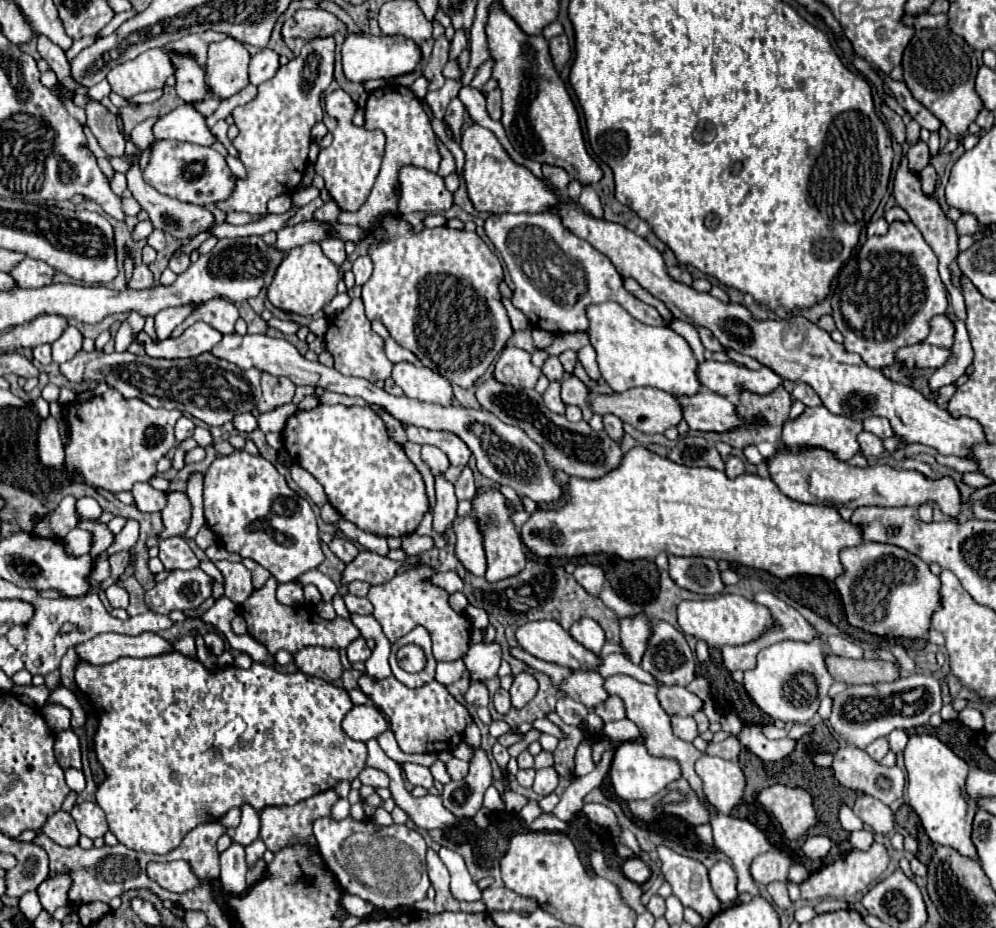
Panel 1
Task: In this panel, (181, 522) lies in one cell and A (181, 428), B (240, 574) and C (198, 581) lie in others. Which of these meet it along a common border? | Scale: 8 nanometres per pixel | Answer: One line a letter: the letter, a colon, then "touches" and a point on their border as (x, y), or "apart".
A: apart
B: apart
C: apart

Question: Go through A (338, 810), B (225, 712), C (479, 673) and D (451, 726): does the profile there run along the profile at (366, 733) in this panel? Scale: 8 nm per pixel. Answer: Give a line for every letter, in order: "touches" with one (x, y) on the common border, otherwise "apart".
A: apart
B: touches (344, 730)
C: apart
D: touches (377, 708)

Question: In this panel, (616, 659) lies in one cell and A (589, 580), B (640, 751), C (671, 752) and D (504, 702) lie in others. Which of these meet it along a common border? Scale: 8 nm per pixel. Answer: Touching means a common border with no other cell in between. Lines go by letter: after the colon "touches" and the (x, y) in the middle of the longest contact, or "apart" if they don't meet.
A: apart
B: apart
C: touches (634, 679)
D: apart

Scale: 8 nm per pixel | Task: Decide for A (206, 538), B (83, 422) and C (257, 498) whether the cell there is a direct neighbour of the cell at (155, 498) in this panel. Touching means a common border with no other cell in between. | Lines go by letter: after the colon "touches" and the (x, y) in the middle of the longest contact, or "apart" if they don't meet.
A: apart
B: touches (138, 482)
C: apart

